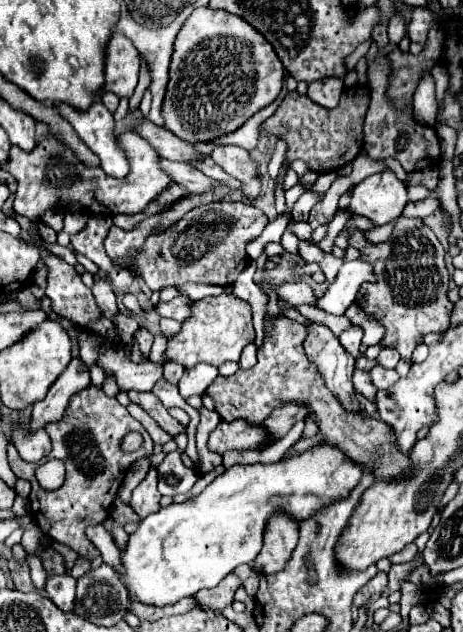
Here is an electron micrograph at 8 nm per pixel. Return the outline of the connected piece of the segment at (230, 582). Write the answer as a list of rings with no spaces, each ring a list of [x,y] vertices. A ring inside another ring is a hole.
[[[229,573],[227,579],[223,579],[217,587],[211,587],[211,589],[203,589],[203,591],[197,591],[193,595],[193,599],[197,601],[197,605],[203,609],[203,611],[213,611],[213,613],[221,613],[225,607],[229,607],[233,603],[233,595],[237,591],[237,587],[241,585],[241,581]]]

